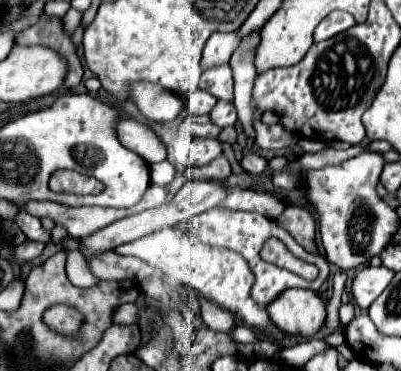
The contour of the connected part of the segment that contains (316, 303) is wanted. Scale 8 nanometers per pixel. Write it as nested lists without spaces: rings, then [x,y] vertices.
[[[286,290],[266,310],[280,330],[298,338],[316,336],[326,322],[326,304],[322,296],[310,290]]]

